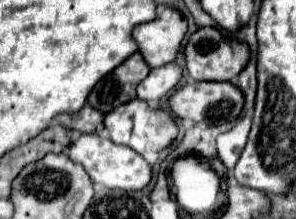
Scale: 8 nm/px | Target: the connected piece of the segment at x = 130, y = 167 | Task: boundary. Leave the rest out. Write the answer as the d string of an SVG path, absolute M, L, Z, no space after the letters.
M81 135L69 147L69 157L85 167L93 183L105 185L109 189L123 189L123 191L141 191L151 183L151 165L133 149L125 145L117 145L101 135Z

